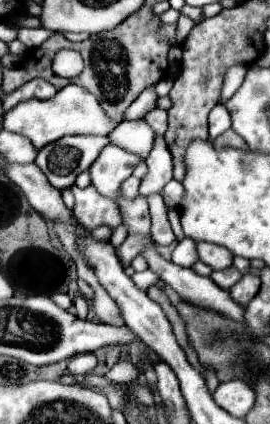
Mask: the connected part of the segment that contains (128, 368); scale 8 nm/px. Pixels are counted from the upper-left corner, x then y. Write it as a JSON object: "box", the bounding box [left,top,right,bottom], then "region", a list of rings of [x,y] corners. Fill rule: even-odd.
{"box":[107,360,139,384],"region":[[[127,360],[115,364],[115,366],[111,368],[111,372],[107,374],[109,380],[113,380],[113,382],[121,382],[121,384],[131,384],[131,382],[137,380],[137,376],[139,376],[137,366],[135,366],[133,362],[127,362]]]}

